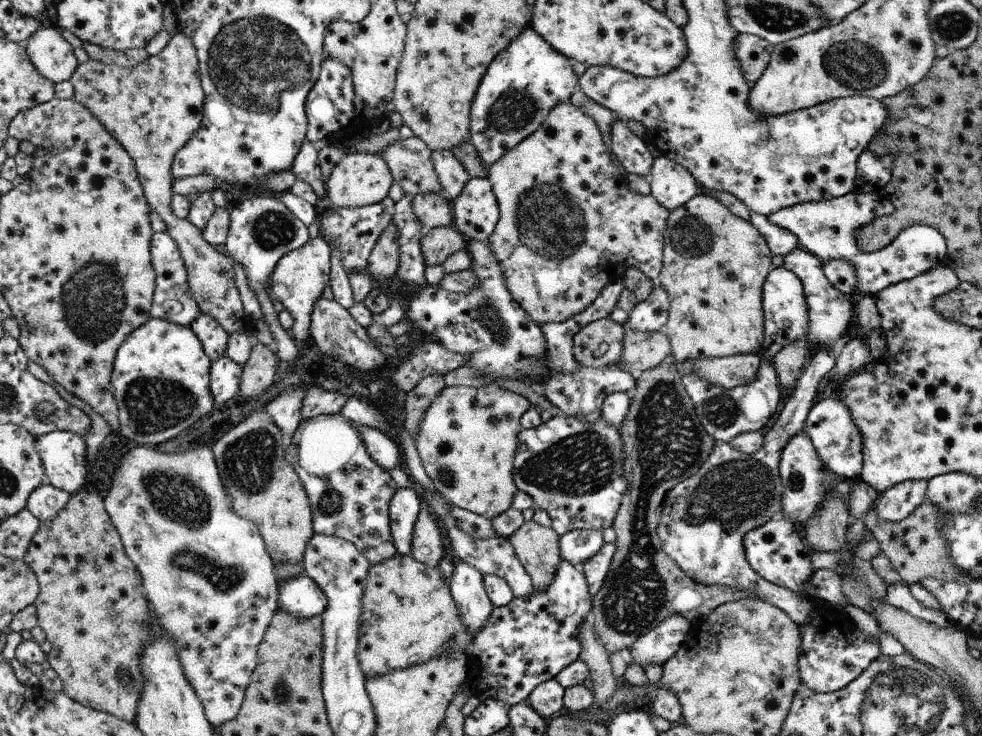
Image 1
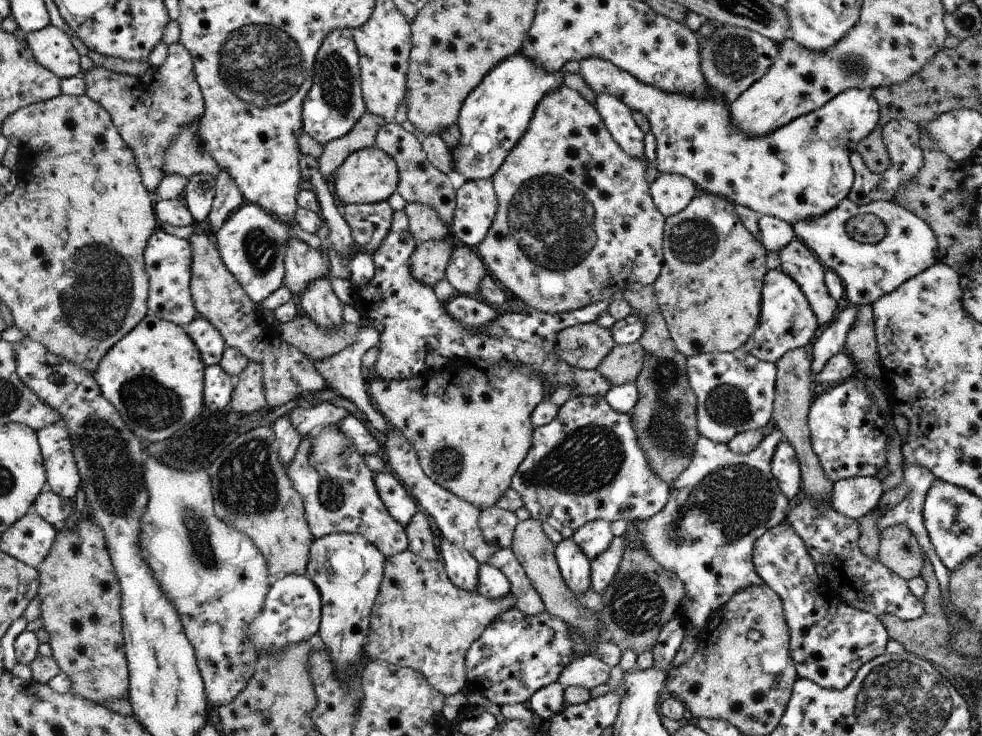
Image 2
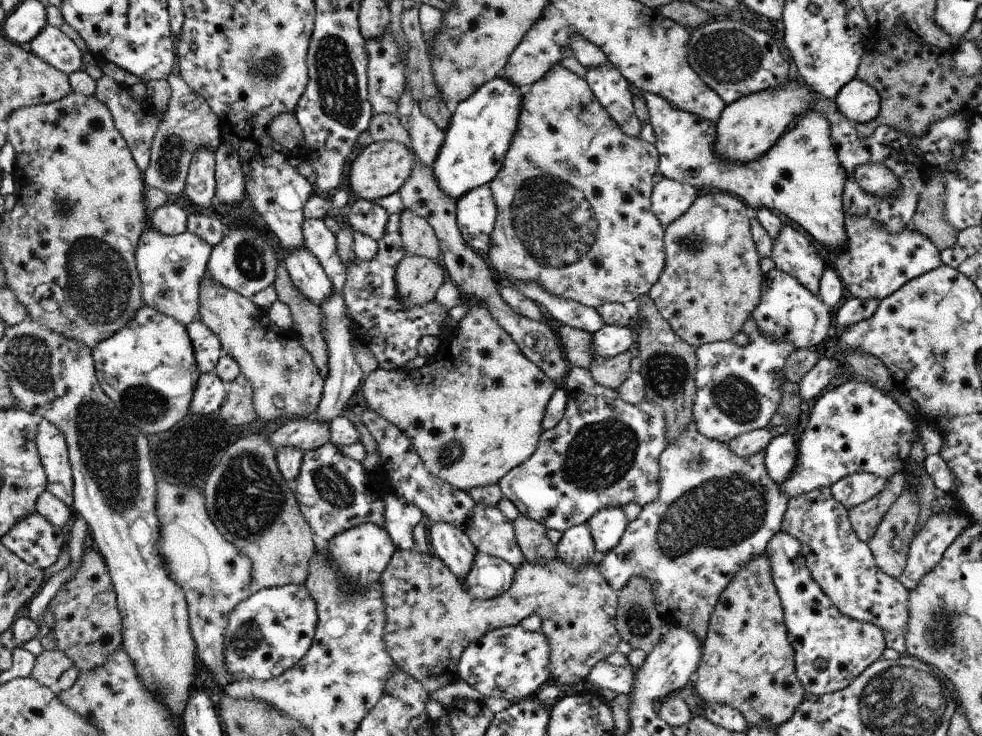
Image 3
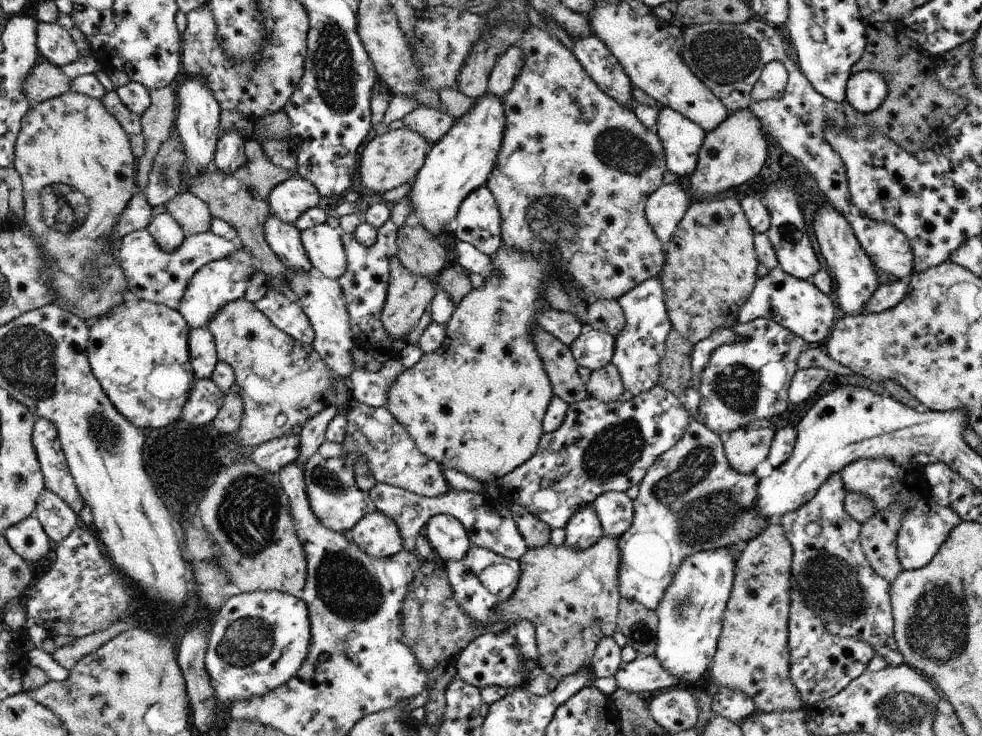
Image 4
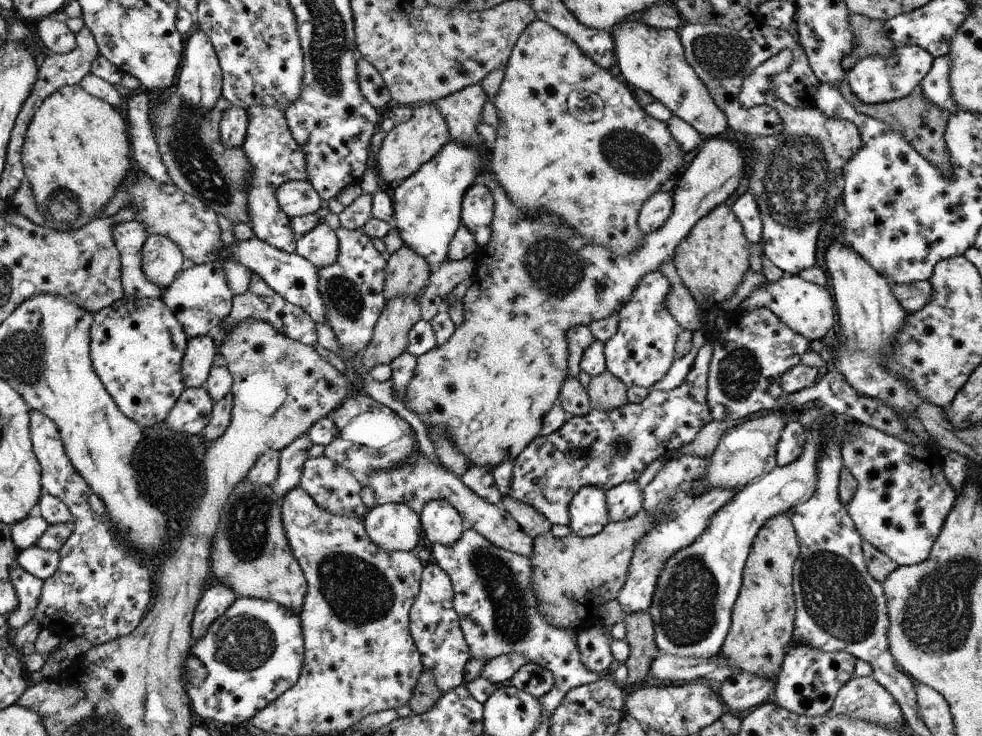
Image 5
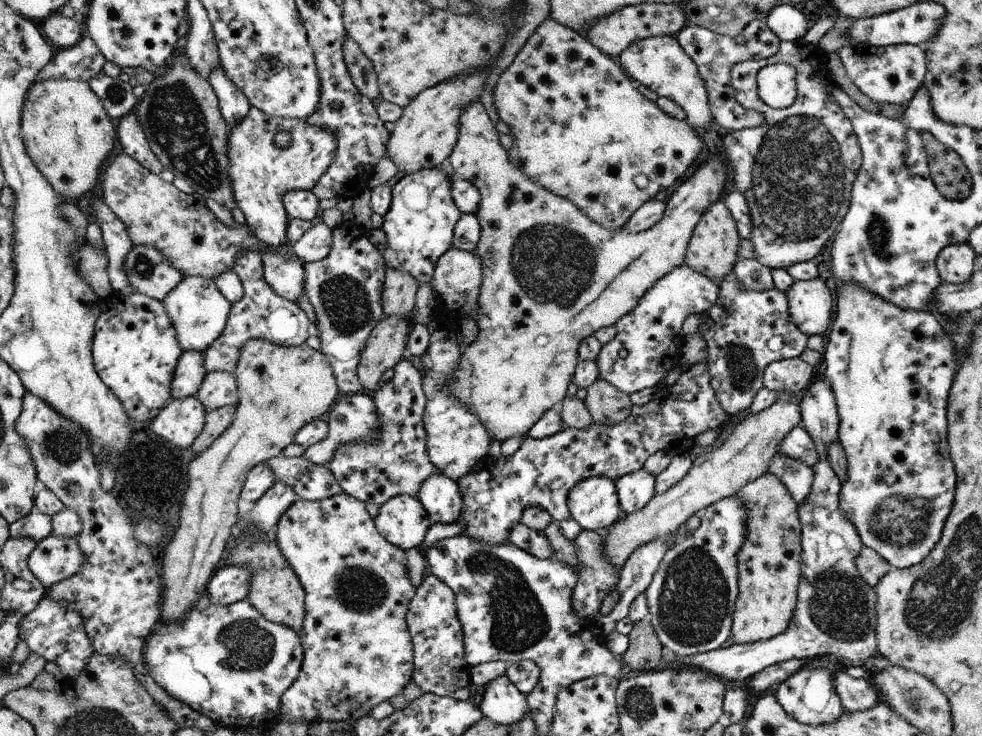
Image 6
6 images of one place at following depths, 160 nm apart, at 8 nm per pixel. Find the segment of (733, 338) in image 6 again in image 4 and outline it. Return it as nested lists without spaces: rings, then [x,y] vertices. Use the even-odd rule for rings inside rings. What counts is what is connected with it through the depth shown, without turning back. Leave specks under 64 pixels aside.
[[[765,318],[738,322],[733,330],[749,336],[748,342],[720,345],[714,350],[696,386],[700,397],[697,418],[716,434],[734,433],[754,420],[780,416],[788,408],[799,354],[810,346],[787,328]]]

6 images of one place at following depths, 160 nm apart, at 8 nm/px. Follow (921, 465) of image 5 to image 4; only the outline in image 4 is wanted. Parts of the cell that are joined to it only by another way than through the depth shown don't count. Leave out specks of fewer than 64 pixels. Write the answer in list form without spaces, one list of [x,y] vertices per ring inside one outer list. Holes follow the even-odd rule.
[[[861,459],[852,465],[846,466],[841,472],[846,490],[851,493],[865,494],[874,501],[878,511],[888,505],[893,505],[893,502],[901,502],[901,505],[905,508],[905,517],[897,534],[897,557],[904,572],[921,569],[926,566],[946,542],[951,530],[963,521],[960,515],[956,514],[950,507],[941,507],[932,498],[927,482],[924,479],[924,474],[918,473],[915,468],[915,466],[912,467],[911,465],[906,467],[896,466],[896,463],[888,459]]]

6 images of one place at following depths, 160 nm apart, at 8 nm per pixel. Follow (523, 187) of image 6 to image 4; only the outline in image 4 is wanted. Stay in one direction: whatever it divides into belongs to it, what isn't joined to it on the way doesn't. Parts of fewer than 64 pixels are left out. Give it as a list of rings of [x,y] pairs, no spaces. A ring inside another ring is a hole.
[[[750,109],[730,112],[722,124],[707,133],[706,140],[699,150],[699,164],[689,181],[695,195],[691,196],[691,202],[713,197],[714,194],[726,192],[734,186],[752,180],[762,170],[768,158],[768,145],[769,139],[761,120]],[[504,246],[499,248],[499,252],[492,256],[495,272],[486,279],[486,284],[482,289],[472,289],[461,302],[455,306],[454,312],[447,322],[446,338],[443,340],[440,349],[423,353],[420,360],[409,369],[403,371],[392,382],[388,388],[388,398],[385,407],[390,411],[392,416],[408,431],[411,439],[414,440],[418,450],[434,462],[437,462],[441,467],[446,469],[454,469],[464,473],[466,476],[480,481],[481,483],[499,482],[502,477],[506,477],[514,469],[518,469],[524,462],[530,460],[539,450],[539,442],[543,438],[543,418],[547,414],[547,409],[550,408],[552,397],[556,396],[554,387],[551,385],[550,376],[544,370],[543,361],[536,352],[535,343],[532,340],[531,332],[534,327],[540,327],[535,320],[535,314],[539,308],[542,308],[547,303],[543,299],[543,286],[548,281],[560,283],[569,293],[576,293],[581,301],[586,301],[589,304],[587,297],[581,292],[573,288],[573,283],[564,281],[559,276],[559,271],[552,269],[550,272],[542,268],[542,265],[533,255],[524,255],[517,250],[507,249]]]

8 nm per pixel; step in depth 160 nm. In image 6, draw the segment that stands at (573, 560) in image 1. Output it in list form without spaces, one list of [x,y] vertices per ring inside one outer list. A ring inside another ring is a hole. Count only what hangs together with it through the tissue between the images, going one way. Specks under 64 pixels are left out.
[[[643,468],[616,480],[622,514],[627,515],[643,509],[656,496],[655,482],[656,477]]]

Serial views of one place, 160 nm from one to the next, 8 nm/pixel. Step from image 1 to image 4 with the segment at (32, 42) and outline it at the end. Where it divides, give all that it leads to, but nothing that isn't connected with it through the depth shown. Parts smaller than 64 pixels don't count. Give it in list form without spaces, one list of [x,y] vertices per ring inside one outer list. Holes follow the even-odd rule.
[[[43,23],[38,26],[38,49],[41,58],[57,67],[70,65],[77,58],[78,48],[70,34],[58,23]]]

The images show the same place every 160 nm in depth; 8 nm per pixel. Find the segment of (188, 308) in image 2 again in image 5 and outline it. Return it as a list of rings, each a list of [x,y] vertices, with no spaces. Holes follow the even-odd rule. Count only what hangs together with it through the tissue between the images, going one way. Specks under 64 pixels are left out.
[[[135,218],[118,223],[114,230],[116,246],[122,258],[122,288],[135,299],[162,299],[166,288],[151,281],[144,272],[144,244],[150,236],[145,224]],[[256,236],[245,241],[238,241],[229,247],[222,242],[222,246],[219,248],[219,256],[222,257],[219,260],[234,261],[249,268],[263,279],[265,283],[268,283],[272,290],[283,295],[293,305],[301,306],[302,310],[307,311],[316,322],[328,324],[327,308],[318,290],[319,268],[316,268],[304,257],[295,252],[287,253],[286,251],[278,250]]]

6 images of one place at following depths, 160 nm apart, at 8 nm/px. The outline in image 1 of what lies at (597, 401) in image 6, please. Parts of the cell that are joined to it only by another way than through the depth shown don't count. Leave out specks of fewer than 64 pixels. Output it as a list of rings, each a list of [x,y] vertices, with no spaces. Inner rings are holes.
[[[631,330],[623,338],[621,361],[616,368],[637,376],[658,366],[670,356],[672,356],[671,340],[664,330],[654,332]]]

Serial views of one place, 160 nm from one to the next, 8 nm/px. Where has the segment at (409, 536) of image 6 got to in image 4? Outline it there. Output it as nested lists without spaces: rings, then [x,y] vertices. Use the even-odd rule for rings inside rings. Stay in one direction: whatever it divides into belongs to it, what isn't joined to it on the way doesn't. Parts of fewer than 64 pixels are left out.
[[[376,510],[367,514],[350,530],[349,538],[370,556],[388,559],[403,550],[401,534],[391,518]]]

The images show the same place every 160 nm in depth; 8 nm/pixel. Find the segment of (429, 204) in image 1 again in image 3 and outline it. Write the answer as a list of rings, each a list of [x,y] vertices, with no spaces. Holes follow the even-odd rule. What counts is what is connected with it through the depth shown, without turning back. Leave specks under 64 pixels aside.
[[[404,209],[400,216],[400,236],[407,256],[423,256],[428,260],[441,261],[439,238],[431,224],[412,210]]]

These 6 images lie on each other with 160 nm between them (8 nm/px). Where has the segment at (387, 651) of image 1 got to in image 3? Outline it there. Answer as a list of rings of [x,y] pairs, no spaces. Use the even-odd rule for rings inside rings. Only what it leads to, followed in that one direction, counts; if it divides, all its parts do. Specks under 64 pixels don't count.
[[[396,549],[390,565],[381,575],[382,592],[387,611],[386,642],[388,654],[406,674],[412,676],[428,690],[436,692],[459,680],[459,659],[473,641],[479,641],[484,634],[506,626],[521,624],[524,618],[538,614],[542,620],[540,632],[548,638],[551,646],[551,682],[565,685],[586,683],[590,673],[606,656],[618,651],[622,636],[616,629],[616,612],[619,609],[618,591],[610,586],[600,570],[602,554],[596,554],[592,564],[580,570],[568,566],[558,556],[544,562],[525,562],[517,569],[515,582],[502,596],[478,600],[452,574],[447,564],[432,553]]]

